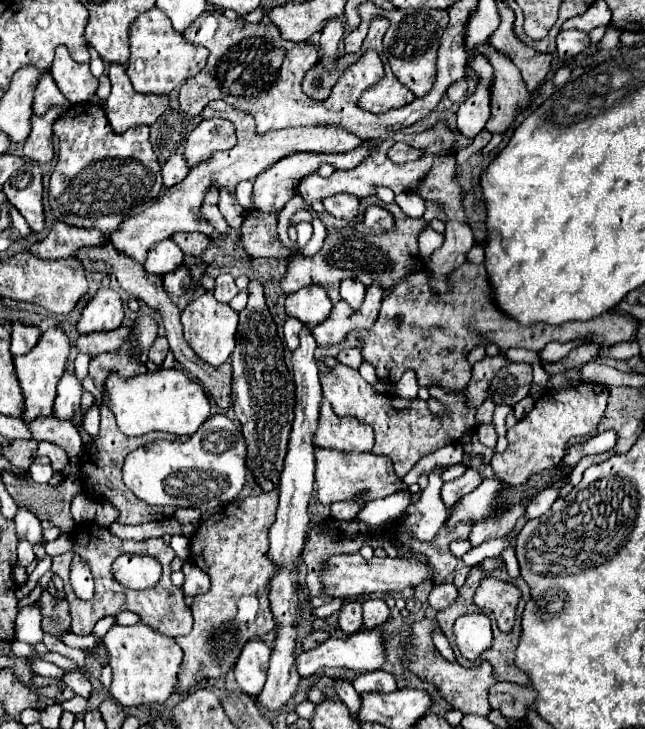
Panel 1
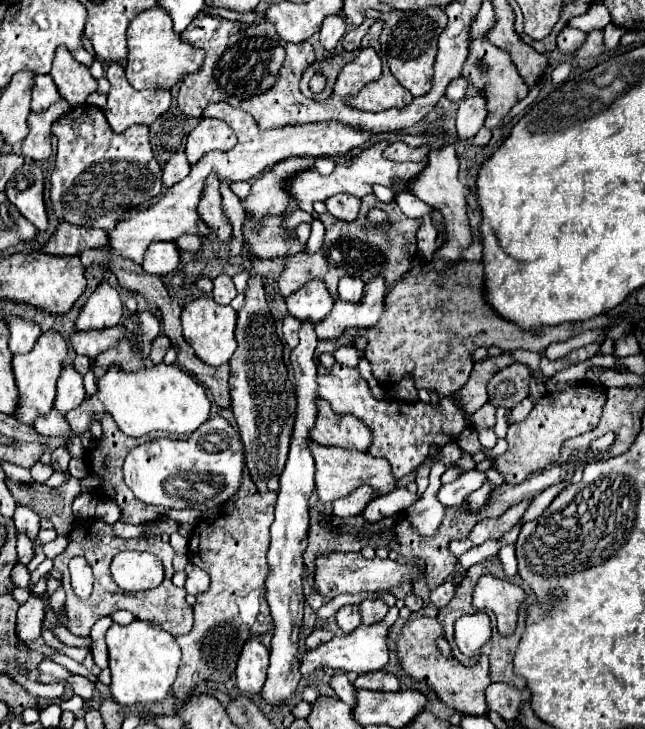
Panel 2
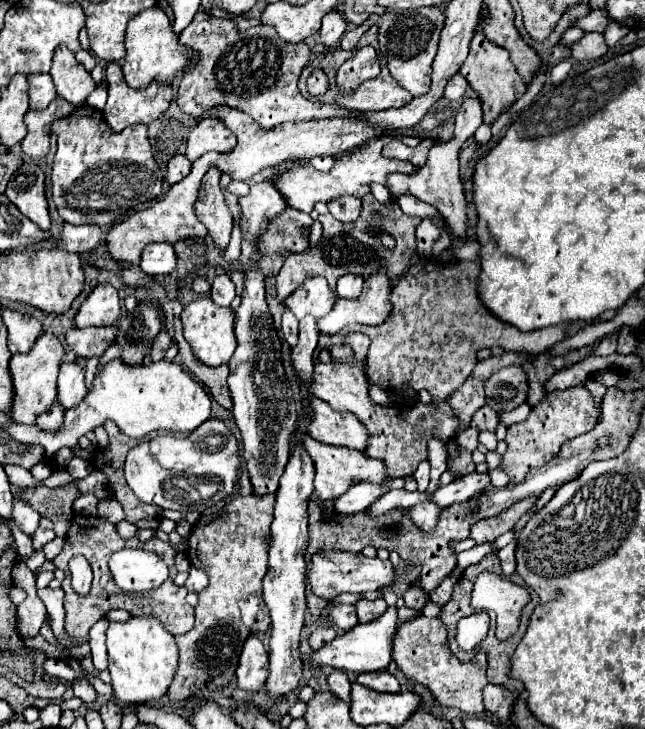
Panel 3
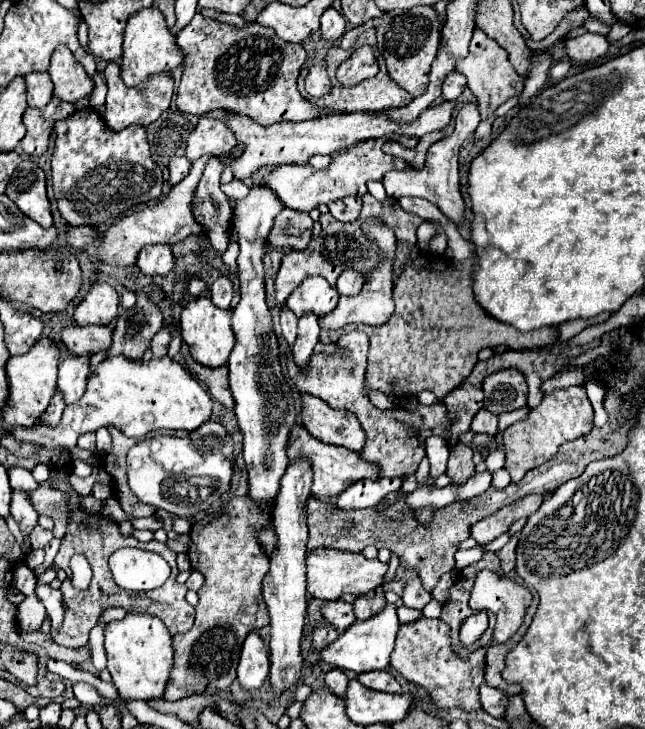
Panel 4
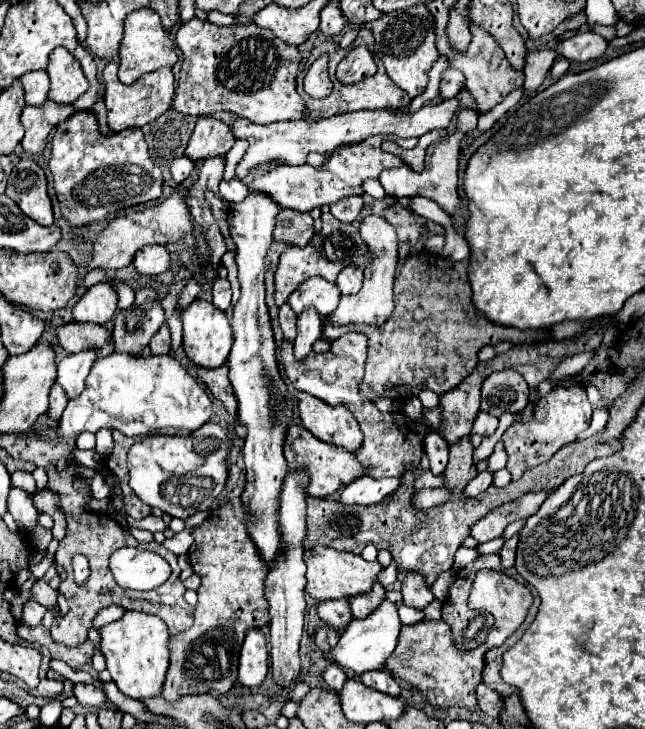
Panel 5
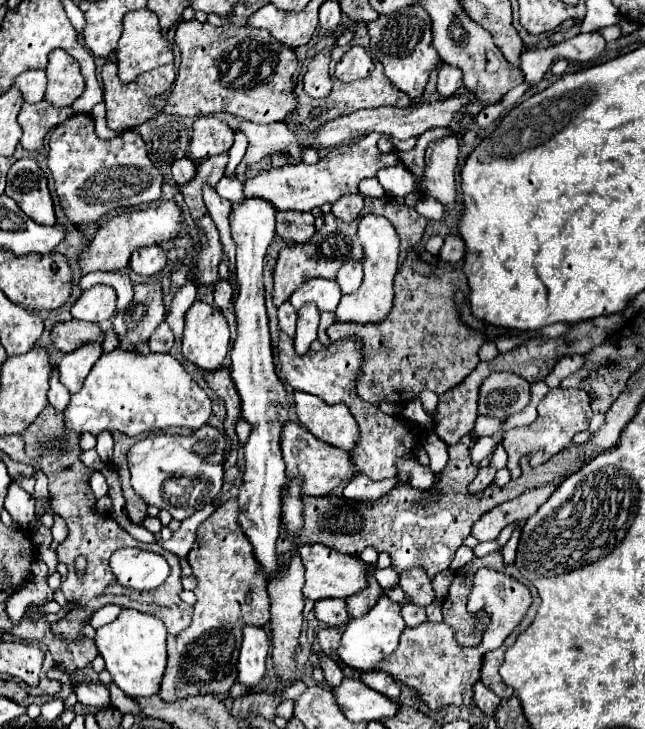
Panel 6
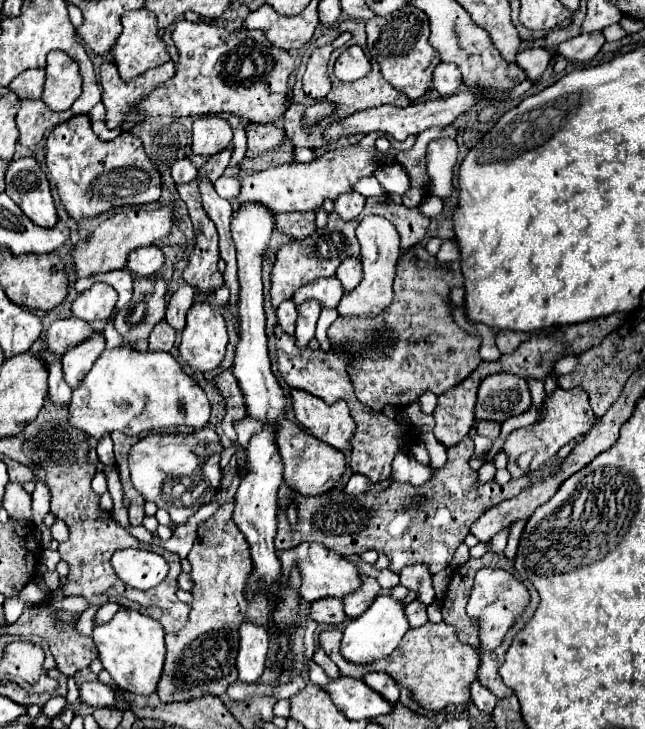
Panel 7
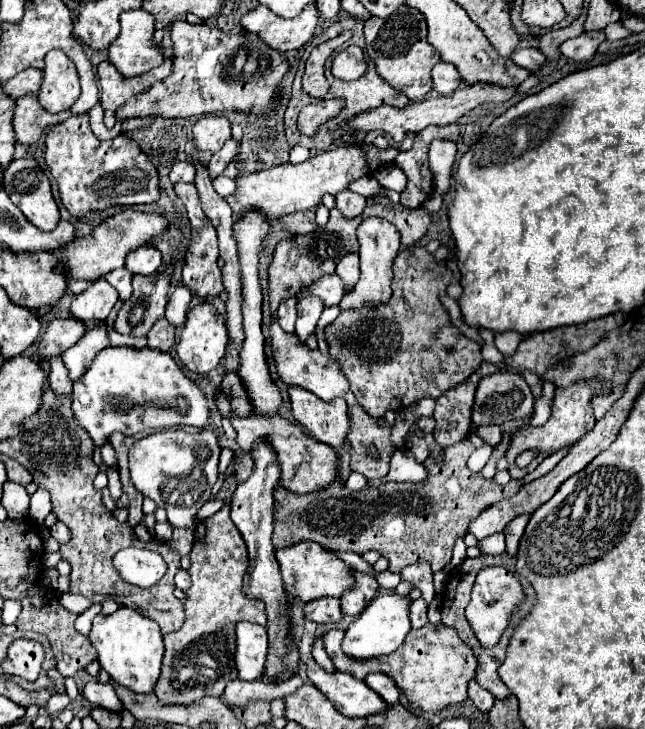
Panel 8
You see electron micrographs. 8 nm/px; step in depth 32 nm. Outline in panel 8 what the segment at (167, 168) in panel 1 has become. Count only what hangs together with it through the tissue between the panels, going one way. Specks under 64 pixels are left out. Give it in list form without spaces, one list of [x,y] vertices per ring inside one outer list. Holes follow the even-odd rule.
[[[176,162],[170,172],[170,180],[176,182],[194,182],[196,178],[196,168],[192,162]]]

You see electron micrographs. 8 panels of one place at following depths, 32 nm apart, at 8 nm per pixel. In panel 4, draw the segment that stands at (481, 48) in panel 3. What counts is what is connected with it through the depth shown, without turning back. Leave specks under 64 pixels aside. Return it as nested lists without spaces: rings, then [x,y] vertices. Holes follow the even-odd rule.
[[[474,28],[474,40],[470,42],[470,52],[464,60],[456,64],[456,70],[466,76],[468,88],[476,96],[484,120],[494,116],[496,108],[502,106],[508,98],[512,98],[514,94],[522,94],[524,90],[524,78],[518,76],[516,70],[512,68],[508,60],[508,52],[504,52],[504,48],[500,48],[494,40],[490,40],[480,28]]]

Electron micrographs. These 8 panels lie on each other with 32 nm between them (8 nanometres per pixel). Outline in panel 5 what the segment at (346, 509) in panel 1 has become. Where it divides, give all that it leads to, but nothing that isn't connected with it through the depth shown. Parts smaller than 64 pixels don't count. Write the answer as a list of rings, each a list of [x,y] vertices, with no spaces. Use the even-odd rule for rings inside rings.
[[[364,476],[344,488],[344,492],[340,494],[340,504],[344,504],[344,506],[372,506],[372,504],[382,502],[398,486],[400,486],[400,478],[372,480],[370,476]]]

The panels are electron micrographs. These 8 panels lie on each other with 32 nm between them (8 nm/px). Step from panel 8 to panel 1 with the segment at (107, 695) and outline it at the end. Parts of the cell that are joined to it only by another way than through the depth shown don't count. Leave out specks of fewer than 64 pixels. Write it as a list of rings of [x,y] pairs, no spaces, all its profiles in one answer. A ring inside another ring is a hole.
[[[66,670],[64,676],[60,678],[60,682],[64,686],[68,686],[74,694],[78,696],[84,696],[84,698],[90,698],[90,692],[92,692],[92,684],[78,672],[78,670]]]

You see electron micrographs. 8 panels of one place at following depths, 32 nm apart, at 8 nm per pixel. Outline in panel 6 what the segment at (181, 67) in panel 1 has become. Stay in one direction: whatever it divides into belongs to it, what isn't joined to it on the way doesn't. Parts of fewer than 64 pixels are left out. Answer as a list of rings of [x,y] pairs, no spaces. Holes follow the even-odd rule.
[[[142,8],[142,10],[128,12],[124,16],[124,32],[122,32],[122,38],[118,42],[116,56],[118,56],[118,76],[120,76],[120,80],[124,84],[136,80],[136,76],[140,76],[140,74],[144,74],[148,70],[154,70],[158,66],[174,62],[172,44],[166,40],[164,32],[160,28],[158,16],[152,10]]]

